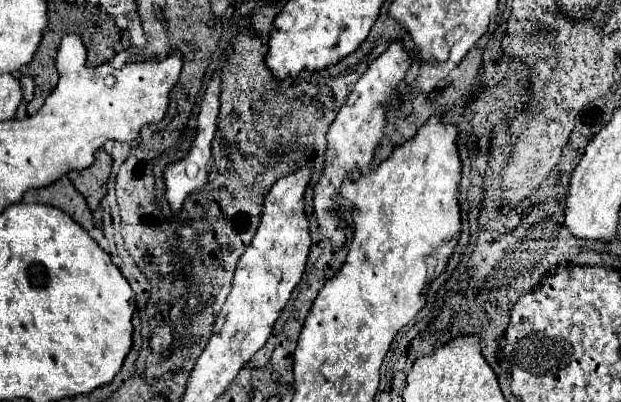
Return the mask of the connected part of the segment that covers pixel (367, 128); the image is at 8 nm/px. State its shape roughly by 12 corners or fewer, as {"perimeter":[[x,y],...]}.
{"perimeter":[[394,41],[358,79],[326,139],[314,215],[338,251],[340,187],[370,165],[386,101],[410,69]]}

